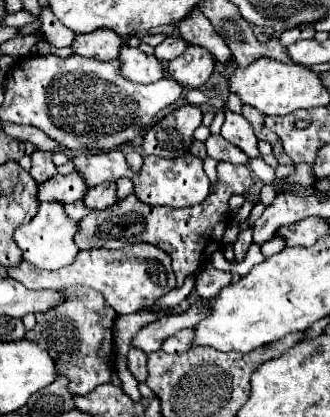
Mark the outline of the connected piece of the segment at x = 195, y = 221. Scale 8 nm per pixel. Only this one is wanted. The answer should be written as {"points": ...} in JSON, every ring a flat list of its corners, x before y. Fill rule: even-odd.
{"points":[[218,162,216,166,218,180,216,188,208,194,208,198,192,208,164,208,164,206,148,206,136,198,132,192,124,200,118,200,108,210,92,212,88,218,82,218,80,230,76,234,76,244,80,250,86,248,124,248,136,242,148,242,160,250,164,250,172,258,172,270,176,274,176,288,182,288,186,278,194,272,200,264,210,260,212,252,216,252,222,244,222,236,228,230,230,222,230,206,228,200,234,194,248,192,252,184,252,176,246,164,232,164,232,162]]}

